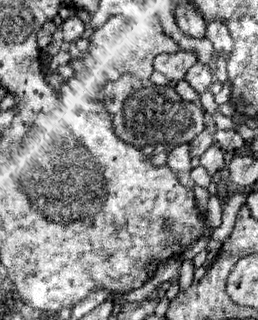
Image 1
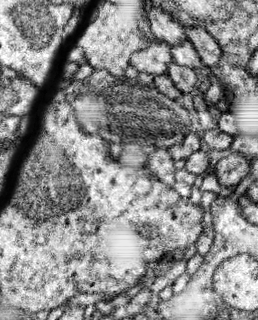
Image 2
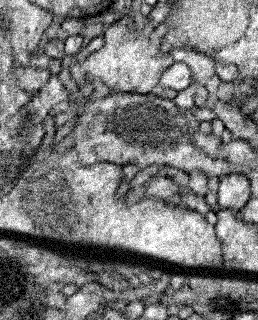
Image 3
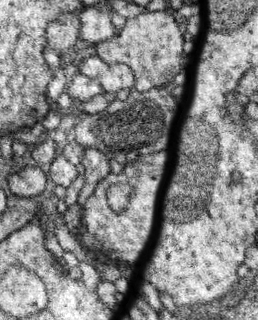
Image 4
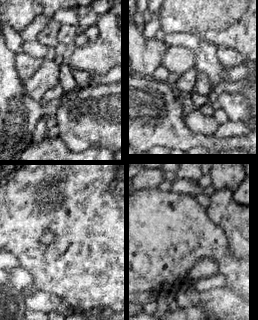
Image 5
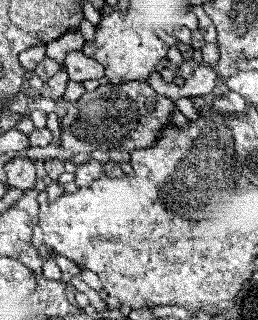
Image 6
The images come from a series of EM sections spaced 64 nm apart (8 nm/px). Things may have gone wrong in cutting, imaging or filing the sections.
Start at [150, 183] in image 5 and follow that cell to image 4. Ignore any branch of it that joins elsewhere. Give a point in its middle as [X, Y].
[96, 167]

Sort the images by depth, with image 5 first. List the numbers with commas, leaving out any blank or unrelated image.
5, 3, 6, 2, 1, 4

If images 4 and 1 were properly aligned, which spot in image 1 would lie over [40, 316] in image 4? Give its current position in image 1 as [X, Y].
[236, 306]

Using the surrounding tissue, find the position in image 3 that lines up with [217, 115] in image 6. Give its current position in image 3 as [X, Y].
[37, 132]

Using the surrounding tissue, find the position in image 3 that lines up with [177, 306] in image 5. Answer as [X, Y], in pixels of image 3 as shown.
[189, 285]

